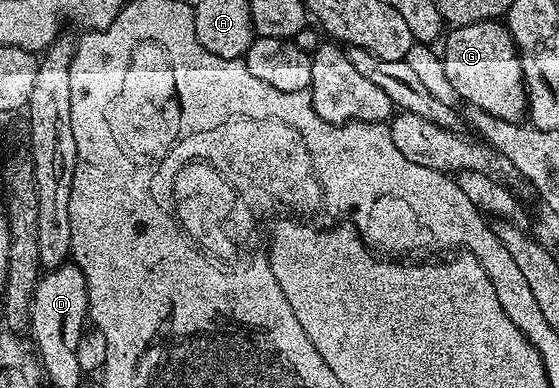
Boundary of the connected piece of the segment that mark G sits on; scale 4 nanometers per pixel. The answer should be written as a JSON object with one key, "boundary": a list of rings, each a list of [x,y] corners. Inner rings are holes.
{"boundary":[[[501,20],[459,25],[445,34],[445,41],[446,50],[440,53],[444,75],[448,75],[448,83],[452,83],[459,102],[476,104],[502,120],[521,122],[527,116],[528,90],[522,77],[522,61]]]}

